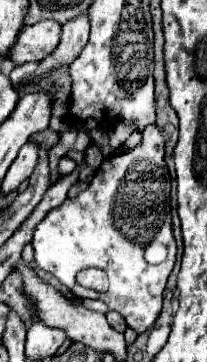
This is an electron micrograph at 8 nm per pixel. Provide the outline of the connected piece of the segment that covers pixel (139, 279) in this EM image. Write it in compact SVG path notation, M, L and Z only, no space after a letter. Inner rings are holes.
M152 124L142 134L144 140L138 148L130 152L122 152L118 156L106 158L90 186L80 192L76 198L68 198L60 208L52 210L34 232L34 256L36 264L54 274L64 286L68 286L78 298L98 298L106 302L110 310L116 310L126 320L126 326L136 334L152 328L162 310L162 292L166 288L166 280L176 262L176 242L172 236L172 220L170 220L170 172L164 162L164 136ZM86 268L100 268L110 278L110 290L99 293L84 288L76 282L76 274Z

